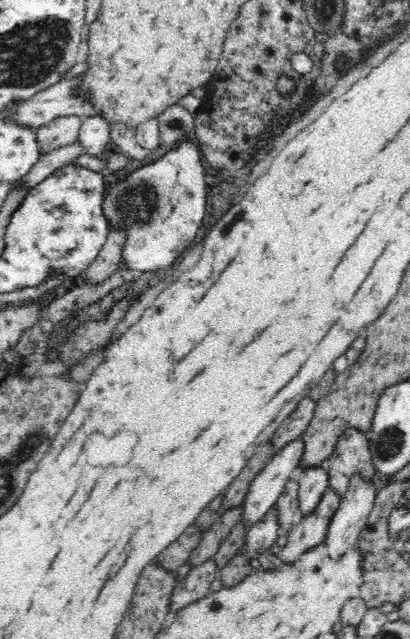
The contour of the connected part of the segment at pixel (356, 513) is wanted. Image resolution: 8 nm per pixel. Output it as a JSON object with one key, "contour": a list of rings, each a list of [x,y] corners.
{"contour":[[[362,475],[351,477],[348,491],[331,517],[325,539],[325,543],[329,543],[331,557],[341,557],[351,546],[357,545],[374,509],[376,496],[372,481],[366,481]]]}

